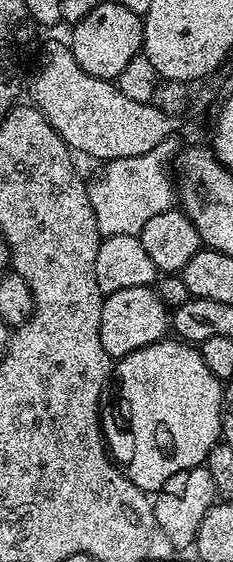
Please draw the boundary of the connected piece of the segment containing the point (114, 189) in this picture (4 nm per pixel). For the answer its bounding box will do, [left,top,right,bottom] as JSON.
[88,136,181,238]

